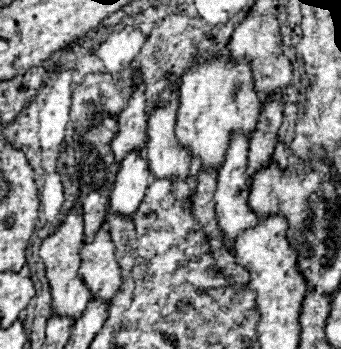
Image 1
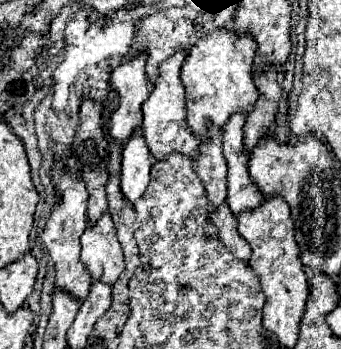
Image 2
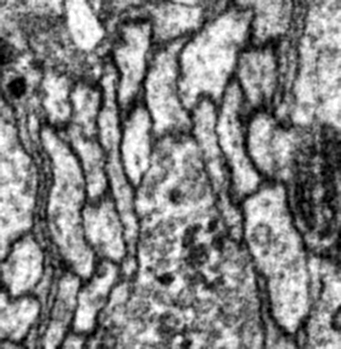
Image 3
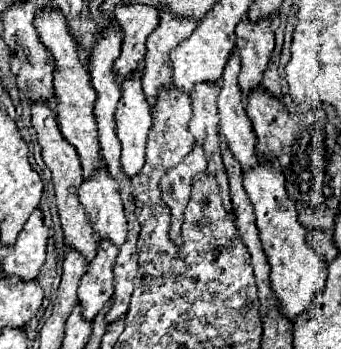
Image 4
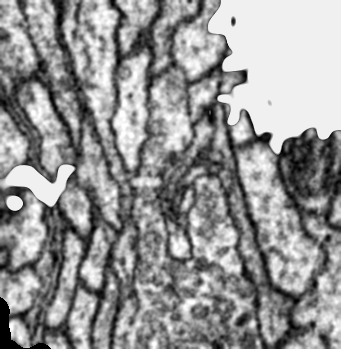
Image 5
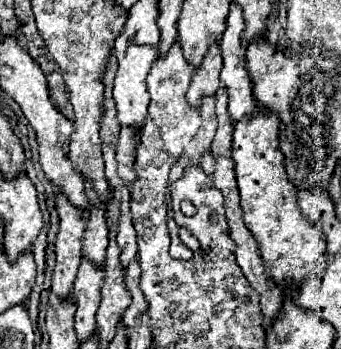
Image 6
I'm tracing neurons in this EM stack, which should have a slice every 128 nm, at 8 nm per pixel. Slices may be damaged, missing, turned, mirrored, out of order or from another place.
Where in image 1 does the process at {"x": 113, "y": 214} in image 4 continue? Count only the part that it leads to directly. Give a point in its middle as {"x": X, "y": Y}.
{"x": 98, "y": 269}

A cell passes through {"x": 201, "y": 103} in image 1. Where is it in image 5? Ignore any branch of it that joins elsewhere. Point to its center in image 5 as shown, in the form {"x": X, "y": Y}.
{"x": 199, "y": 46}

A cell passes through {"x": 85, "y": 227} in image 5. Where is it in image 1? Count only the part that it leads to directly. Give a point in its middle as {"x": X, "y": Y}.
{"x": 60, "y": 251}

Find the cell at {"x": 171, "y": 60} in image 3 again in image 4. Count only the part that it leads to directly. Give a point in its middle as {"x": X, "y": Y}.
{"x": 170, "y": 34}

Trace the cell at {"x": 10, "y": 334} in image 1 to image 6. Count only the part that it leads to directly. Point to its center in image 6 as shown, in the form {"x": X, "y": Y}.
{"x": 11, "y": 285}

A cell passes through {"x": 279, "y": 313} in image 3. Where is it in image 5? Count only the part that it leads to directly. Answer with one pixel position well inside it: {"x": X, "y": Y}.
{"x": 293, "y": 259}

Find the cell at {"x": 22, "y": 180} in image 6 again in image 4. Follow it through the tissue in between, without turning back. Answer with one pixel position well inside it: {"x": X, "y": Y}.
{"x": 27, "y": 256}

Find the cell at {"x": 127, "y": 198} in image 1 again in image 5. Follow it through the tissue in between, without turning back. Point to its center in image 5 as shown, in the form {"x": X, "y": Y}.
{"x": 130, "y": 123}

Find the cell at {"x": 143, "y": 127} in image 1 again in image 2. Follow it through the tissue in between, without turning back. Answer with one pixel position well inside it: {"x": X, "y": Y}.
{"x": 129, "y": 80}

